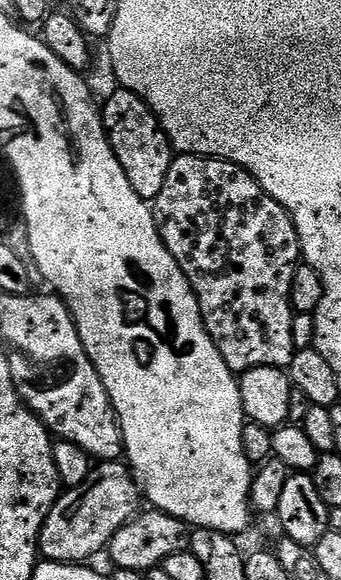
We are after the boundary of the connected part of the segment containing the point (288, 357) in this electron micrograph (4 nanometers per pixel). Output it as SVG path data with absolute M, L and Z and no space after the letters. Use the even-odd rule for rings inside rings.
M180 154L173 159L162 194L154 201L154 215L158 234L166 250L174 254L174 262L178 262L182 274L186 274L198 298L206 330L229 370L243 374L262 366L288 369L297 354L292 333L290 282L294 282L294 270L302 262L298 230L288 211L236 164Z

